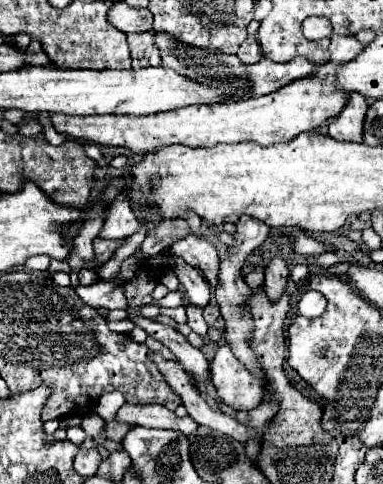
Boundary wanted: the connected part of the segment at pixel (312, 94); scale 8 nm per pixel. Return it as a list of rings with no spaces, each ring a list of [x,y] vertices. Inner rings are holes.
[[[331,35],[331,63],[323,67],[319,75],[311,79],[299,79],[281,87],[275,93],[245,99],[245,101],[229,101],[229,103],[215,103],[215,105],[187,105],[181,109],[153,113],[145,117],[123,117],[123,115],[91,115],[91,117],[67,117],[67,115],[51,115],[53,127],[59,133],[65,133],[75,139],[85,139],[97,145],[119,145],[127,147],[135,153],[157,151],[165,145],[181,143],[187,147],[211,147],[217,143],[241,143],[251,141],[257,145],[273,145],[287,139],[297,137],[299,133],[311,131],[323,125],[327,119],[335,117],[343,103],[347,101],[345,91],[335,91],[333,75],[335,67],[351,61],[363,49],[363,45],[355,37],[339,37]]]

